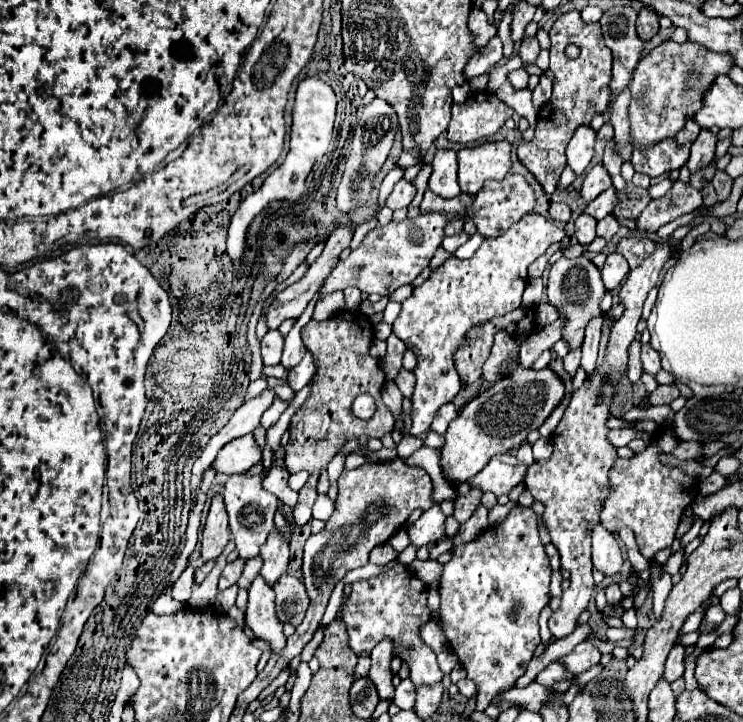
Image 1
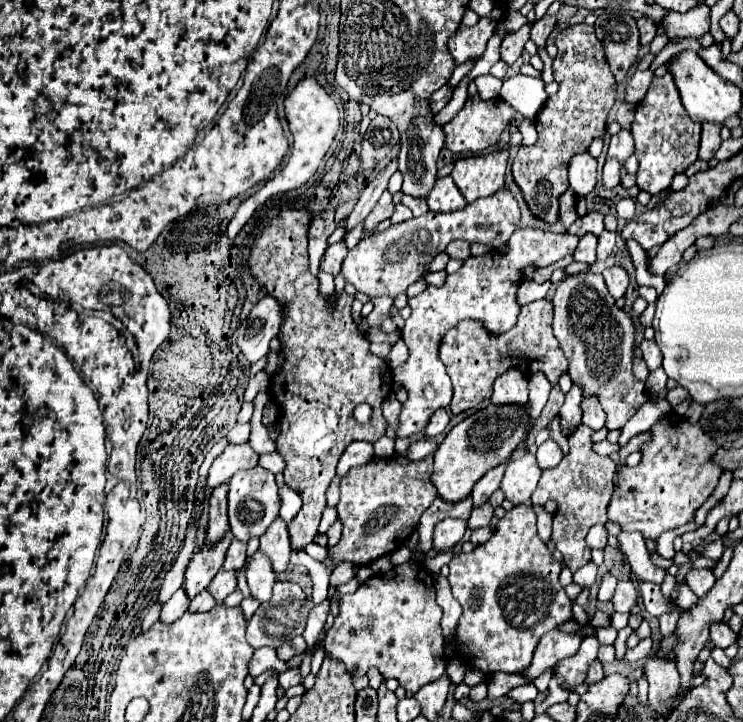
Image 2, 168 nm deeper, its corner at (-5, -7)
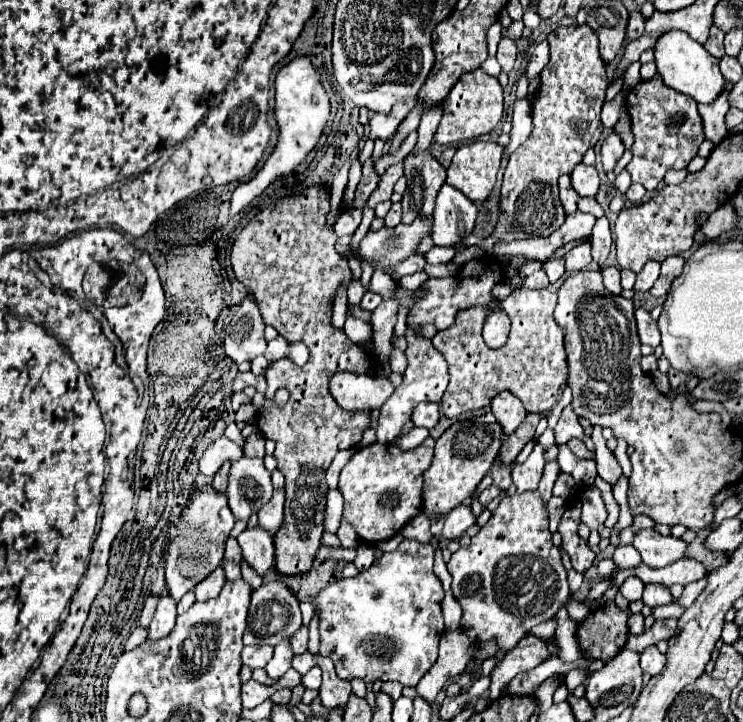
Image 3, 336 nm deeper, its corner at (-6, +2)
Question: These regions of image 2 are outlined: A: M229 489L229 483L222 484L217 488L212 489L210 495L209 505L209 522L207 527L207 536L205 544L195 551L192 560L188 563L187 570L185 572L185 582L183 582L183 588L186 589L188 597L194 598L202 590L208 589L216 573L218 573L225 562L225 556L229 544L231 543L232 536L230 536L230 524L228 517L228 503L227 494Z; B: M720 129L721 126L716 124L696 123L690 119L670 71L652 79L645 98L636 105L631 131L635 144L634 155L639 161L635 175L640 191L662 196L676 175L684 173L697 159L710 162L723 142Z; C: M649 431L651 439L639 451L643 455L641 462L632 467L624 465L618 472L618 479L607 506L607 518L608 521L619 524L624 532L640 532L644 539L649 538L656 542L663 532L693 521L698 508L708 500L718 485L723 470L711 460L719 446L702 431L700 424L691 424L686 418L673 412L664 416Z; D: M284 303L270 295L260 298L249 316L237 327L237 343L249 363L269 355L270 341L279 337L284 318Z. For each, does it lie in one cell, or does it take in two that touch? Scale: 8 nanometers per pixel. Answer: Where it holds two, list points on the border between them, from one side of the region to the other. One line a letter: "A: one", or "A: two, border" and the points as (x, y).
A: two, border (229, 536), (225, 536), (213, 545), (210, 545), (207, 540)
B: two, border (701, 123), (700, 141), (698, 158)
C: one
D: one

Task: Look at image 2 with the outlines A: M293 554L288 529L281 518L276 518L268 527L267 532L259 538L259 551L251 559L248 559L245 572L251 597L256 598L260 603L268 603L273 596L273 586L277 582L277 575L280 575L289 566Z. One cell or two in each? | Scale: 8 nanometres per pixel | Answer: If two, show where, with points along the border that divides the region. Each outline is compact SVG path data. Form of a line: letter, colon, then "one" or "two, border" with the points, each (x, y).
A: two, border (259, 551), (268, 558), (271, 569), (276, 575)

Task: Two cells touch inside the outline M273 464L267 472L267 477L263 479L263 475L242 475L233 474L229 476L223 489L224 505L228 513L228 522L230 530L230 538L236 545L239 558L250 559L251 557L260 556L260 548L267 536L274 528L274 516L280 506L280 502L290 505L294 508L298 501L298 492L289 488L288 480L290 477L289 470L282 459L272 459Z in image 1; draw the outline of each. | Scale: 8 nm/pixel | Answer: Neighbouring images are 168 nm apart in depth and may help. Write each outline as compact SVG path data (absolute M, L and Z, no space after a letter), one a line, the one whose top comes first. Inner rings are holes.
M272 459L273 464L263 479L262 487L270 493L274 493L280 502L294 508L298 501L298 492L289 488L289 470L282 459Z
M233 474L223 489L224 505L228 513L230 538L236 545L239 558L250 559L260 556L260 548L274 528L274 516L280 499L262 487L263 475Z

